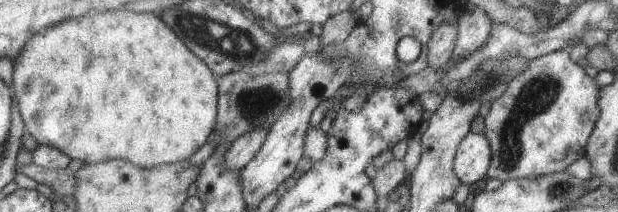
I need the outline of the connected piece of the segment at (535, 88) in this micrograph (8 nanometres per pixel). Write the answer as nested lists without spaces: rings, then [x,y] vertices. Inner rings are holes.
[[[567,49],[530,59],[527,69],[509,82],[509,87],[500,98],[492,101],[492,108],[484,118],[483,134],[492,149],[487,180],[498,178],[505,182],[561,173],[583,157],[589,134],[593,133],[600,116],[600,88],[595,78],[590,78],[583,67],[571,60]]]

